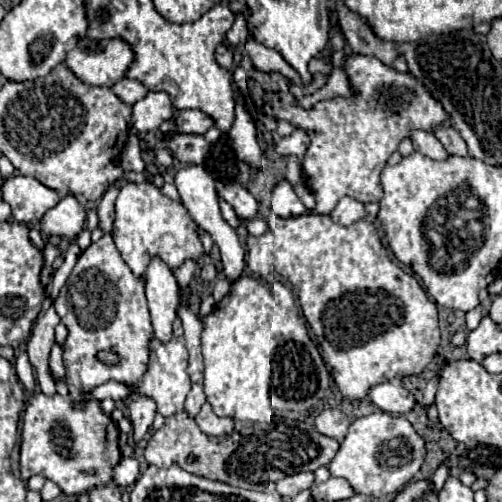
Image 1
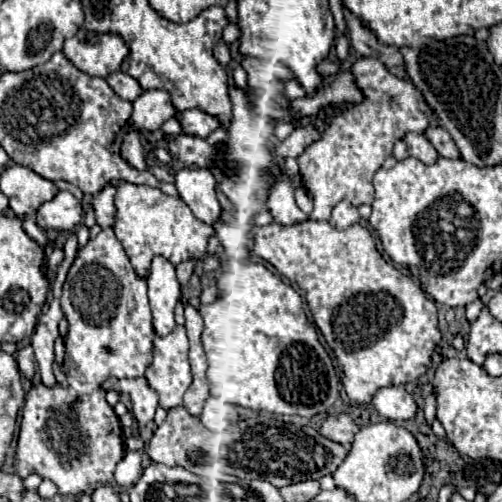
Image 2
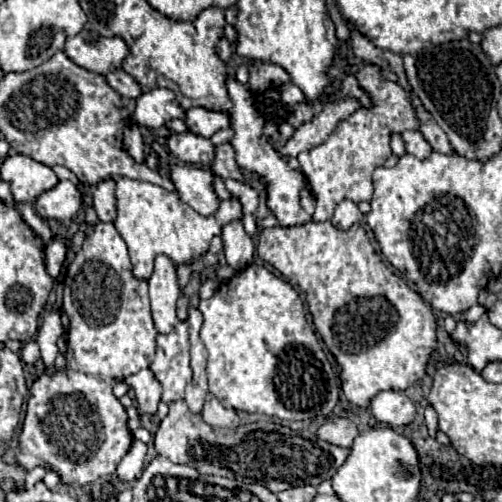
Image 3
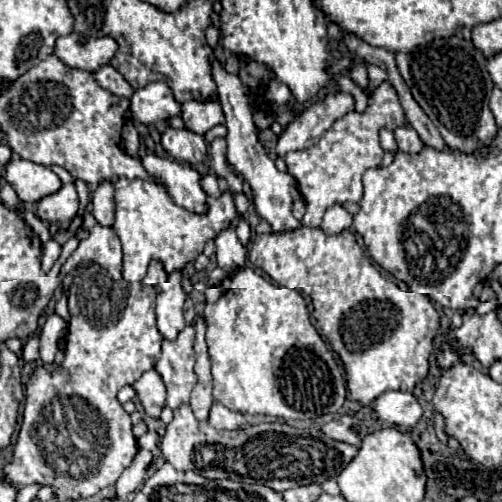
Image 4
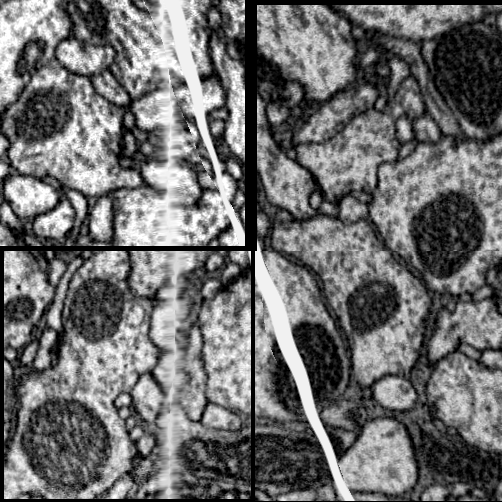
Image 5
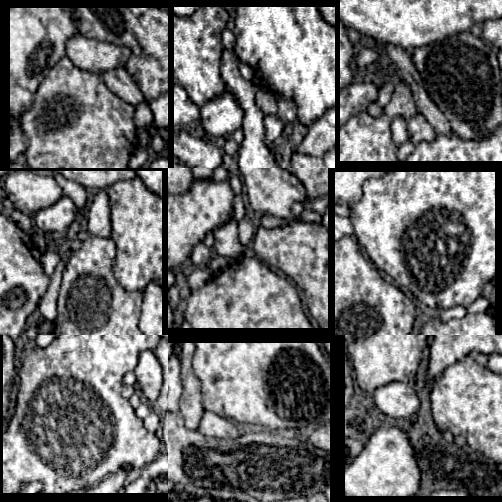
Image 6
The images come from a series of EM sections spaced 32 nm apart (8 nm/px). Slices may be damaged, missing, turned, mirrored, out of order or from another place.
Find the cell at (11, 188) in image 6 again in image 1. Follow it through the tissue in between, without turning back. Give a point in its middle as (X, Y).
(31, 200)

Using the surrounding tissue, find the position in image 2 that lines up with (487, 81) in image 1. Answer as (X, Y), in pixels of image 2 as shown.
(487, 87)

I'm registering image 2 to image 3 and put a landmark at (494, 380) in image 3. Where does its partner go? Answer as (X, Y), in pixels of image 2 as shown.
(494, 373)

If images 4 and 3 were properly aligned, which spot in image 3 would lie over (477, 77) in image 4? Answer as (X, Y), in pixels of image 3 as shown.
(483, 79)

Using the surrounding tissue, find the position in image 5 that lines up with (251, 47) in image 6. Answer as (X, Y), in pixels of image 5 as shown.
(237, 25)

